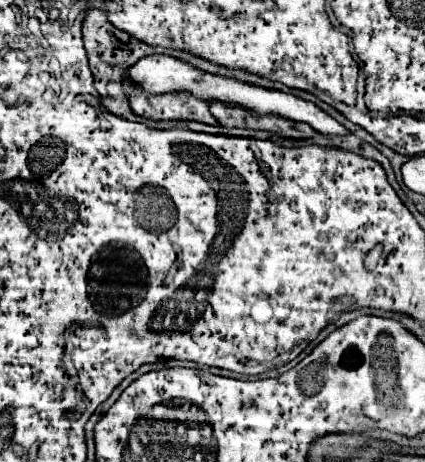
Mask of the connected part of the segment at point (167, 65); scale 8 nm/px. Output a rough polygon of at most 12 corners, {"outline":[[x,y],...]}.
{"outline":[[150,55],[128,79],[150,95],[188,91],[308,123],[324,135],[348,131],[314,103],[220,75],[168,55]]}

